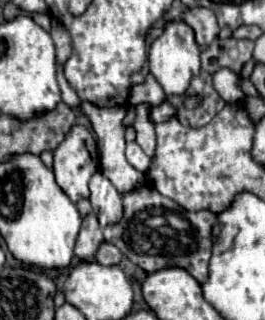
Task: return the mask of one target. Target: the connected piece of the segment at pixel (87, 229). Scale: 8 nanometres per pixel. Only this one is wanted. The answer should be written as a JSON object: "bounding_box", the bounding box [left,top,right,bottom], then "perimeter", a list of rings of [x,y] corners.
{"bounding_box":[75,213,103,261],"perimeter":[[[89,213],[89,215],[83,217],[81,231],[79,231],[77,245],[75,245],[75,255],[81,261],[95,261],[95,251],[101,243],[103,243],[101,225],[99,225],[97,217],[93,213]]]}

